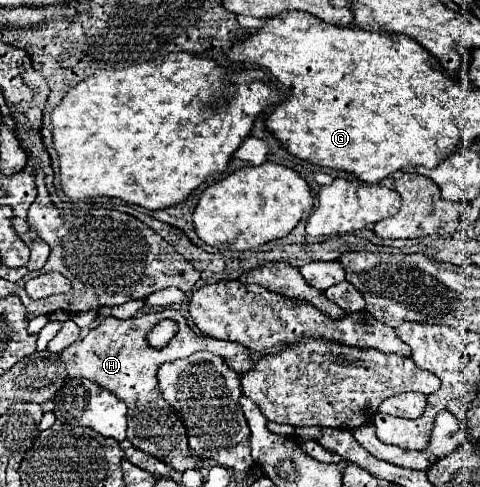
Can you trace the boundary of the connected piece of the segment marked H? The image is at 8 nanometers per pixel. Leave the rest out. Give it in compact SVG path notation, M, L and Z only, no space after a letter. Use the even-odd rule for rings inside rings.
M165 307L163 311L157 313L147 313L139 317L129 317L129 319L117 319L117 317L105 317L101 325L91 329L85 339L75 341L69 345L65 351L61 351L61 359L67 367L69 377L87 377L101 385L103 389L111 391L117 399L125 401L127 405L127 439L133 443L133 447L159 457L167 465L171 465L177 471L187 471L195 469L201 465L201 459L193 457L187 445L187 433L173 409L163 401L159 387L157 387L157 369L165 361L175 361L193 355L195 351L211 351L219 357L225 357L231 369L237 373L247 371L253 367L251 353L247 347L231 341L219 341L213 337L203 337L191 331L187 325L187 319L181 315L181 311ZM161 319L173 319L179 323L179 333L169 341L169 345L161 351L149 347L145 335L147 331L159 323Z

